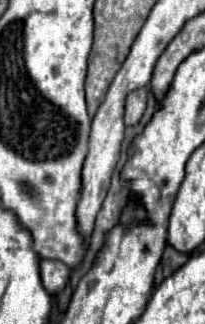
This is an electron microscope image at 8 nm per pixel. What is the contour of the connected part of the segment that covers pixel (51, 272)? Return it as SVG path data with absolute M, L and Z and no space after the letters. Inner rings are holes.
M47 258L39 260L39 270L41 270L43 286L49 294L55 294L55 292L63 290L67 280L69 280L69 274L71 274L69 266L65 266L59 260L47 260Z

